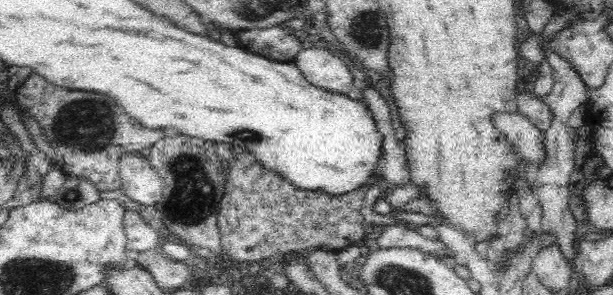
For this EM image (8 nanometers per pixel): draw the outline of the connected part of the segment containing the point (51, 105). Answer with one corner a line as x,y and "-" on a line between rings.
37,73
29,75
16,89
17,104
34,118
42,135
56,154
55,160
67,176
93,181
100,191
122,186
119,158
123,154
144,154
163,138
162,129
149,130
131,118
107,94
65,90
51,84

